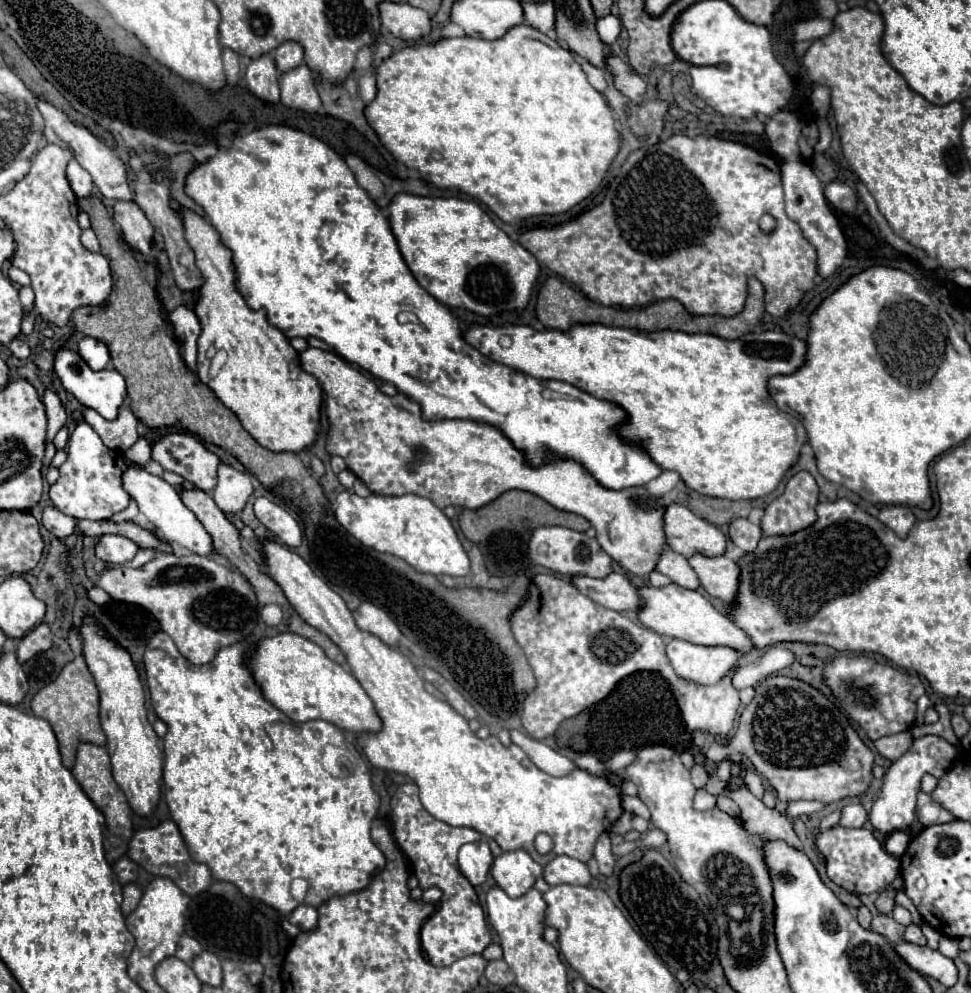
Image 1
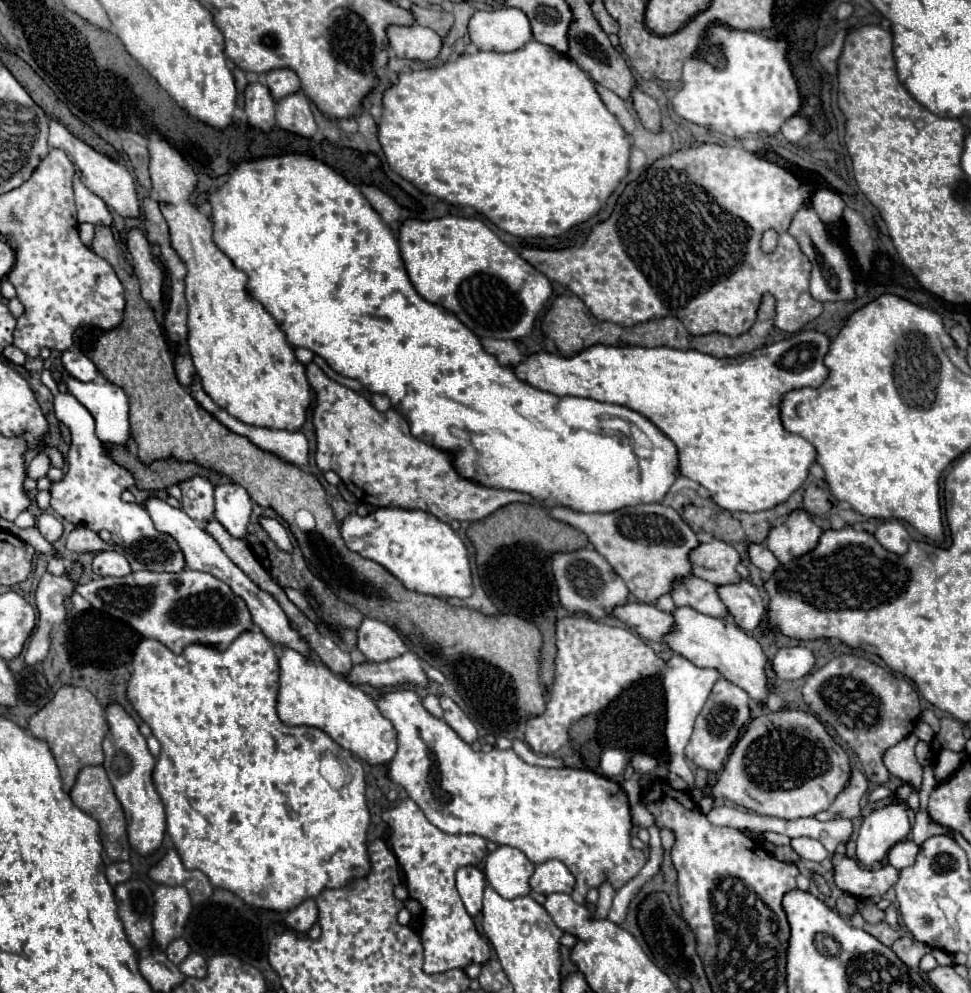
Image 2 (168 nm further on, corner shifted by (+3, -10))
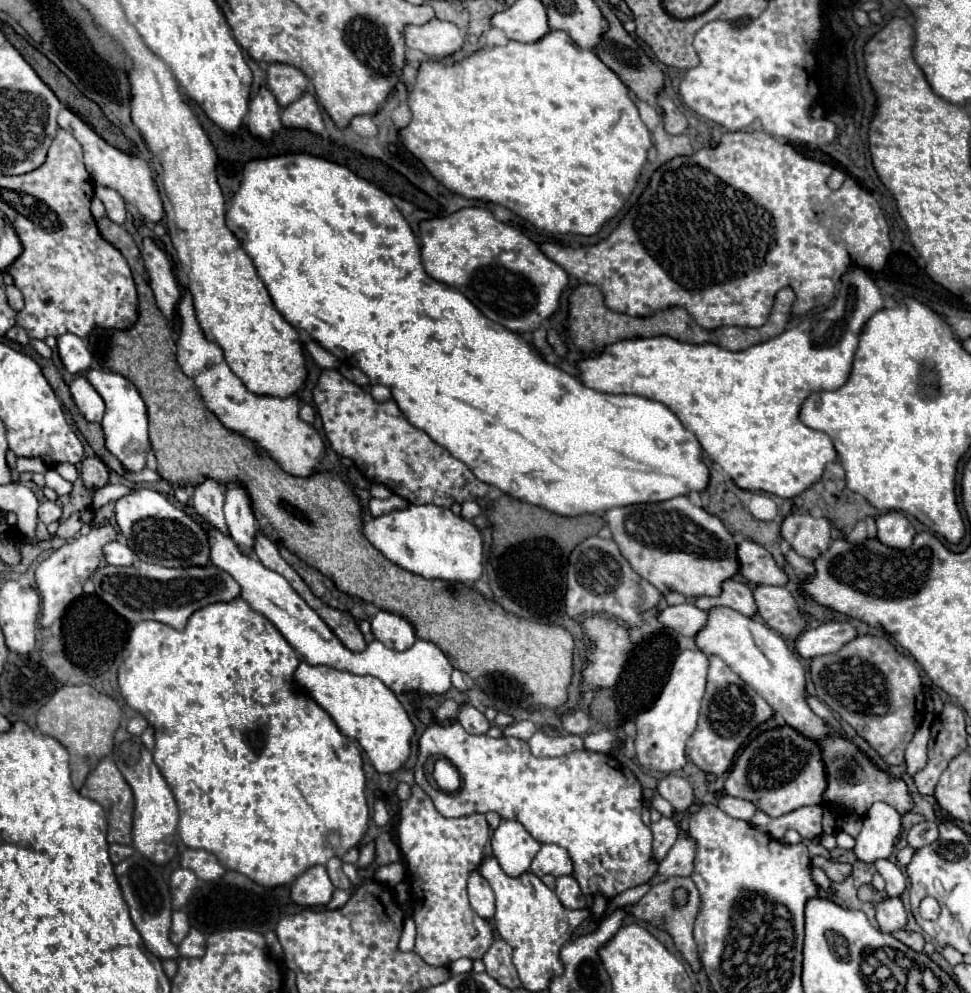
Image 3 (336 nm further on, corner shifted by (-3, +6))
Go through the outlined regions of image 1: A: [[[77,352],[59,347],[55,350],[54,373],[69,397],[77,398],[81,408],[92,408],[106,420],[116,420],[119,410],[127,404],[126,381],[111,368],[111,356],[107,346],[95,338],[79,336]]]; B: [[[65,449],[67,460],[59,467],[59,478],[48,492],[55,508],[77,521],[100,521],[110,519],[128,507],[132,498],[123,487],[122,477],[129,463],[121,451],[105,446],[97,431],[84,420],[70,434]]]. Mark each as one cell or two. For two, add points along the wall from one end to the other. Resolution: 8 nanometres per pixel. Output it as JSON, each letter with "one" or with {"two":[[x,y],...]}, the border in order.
{"A":{"two":[[78,352],[78,355],[93,370],[110,367]]},"B":"one"}

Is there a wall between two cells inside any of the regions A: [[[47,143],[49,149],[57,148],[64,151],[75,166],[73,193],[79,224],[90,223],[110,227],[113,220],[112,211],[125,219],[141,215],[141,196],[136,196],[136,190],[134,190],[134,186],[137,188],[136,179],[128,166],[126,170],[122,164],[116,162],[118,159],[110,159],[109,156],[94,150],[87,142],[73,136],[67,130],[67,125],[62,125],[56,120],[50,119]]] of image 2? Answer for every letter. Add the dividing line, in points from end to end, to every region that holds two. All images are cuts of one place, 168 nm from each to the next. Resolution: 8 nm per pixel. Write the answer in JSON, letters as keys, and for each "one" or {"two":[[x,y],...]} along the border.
{"A":{"two":[[76,172],[81,176],[82,182],[111,211]]}}

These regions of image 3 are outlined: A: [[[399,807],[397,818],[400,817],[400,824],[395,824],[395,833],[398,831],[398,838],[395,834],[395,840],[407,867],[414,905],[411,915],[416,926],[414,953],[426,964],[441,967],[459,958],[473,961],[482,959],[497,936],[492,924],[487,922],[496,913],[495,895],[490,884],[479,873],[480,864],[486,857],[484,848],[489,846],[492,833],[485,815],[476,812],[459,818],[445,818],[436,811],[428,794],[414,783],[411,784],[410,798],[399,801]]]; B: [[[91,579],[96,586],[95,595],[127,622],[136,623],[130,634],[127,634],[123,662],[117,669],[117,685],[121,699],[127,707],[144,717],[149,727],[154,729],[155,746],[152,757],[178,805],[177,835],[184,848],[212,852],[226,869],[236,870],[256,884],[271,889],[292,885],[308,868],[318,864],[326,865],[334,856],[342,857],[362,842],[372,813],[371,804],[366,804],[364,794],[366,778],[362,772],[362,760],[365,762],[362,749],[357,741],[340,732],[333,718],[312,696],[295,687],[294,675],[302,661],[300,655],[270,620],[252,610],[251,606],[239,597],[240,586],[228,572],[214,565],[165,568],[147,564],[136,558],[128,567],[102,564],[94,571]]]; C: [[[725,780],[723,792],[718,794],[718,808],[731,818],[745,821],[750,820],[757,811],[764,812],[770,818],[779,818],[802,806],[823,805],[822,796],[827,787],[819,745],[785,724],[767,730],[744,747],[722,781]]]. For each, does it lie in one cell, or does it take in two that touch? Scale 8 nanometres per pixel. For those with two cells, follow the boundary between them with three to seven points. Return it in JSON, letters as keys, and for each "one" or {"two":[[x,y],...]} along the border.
{"A":{"two":[[478,871],[474,870],[467,879],[467,900],[469,905],[486,921]]},"B":{"two":[[238,597],[200,607],[186,620],[185,626],[181,629],[154,619],[136,623]]},"C":{"two":[[723,792],[747,799],[757,810]]}}

